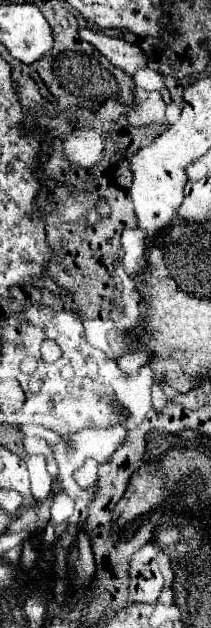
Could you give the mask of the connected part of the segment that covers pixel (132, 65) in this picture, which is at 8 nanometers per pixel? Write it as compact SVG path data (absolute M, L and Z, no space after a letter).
M80 29L80 37L92 43L114 67L122 69L128 75L134 75L138 69L146 67L146 55L140 51L138 45L126 43L124 39L108 37L102 31L92 29Z

